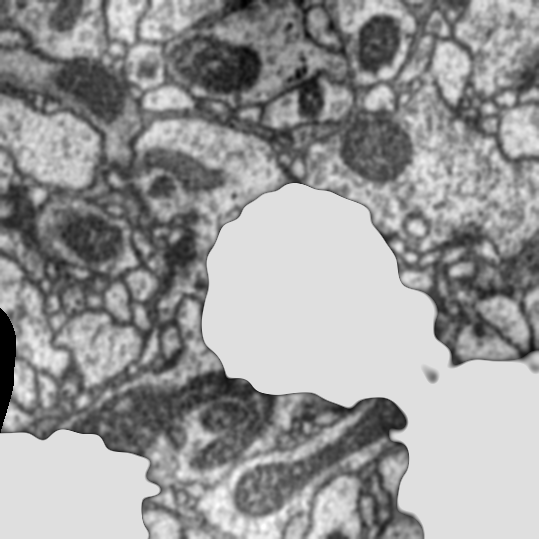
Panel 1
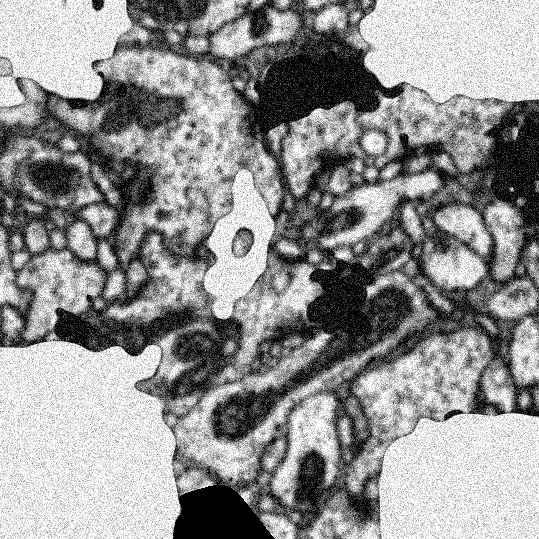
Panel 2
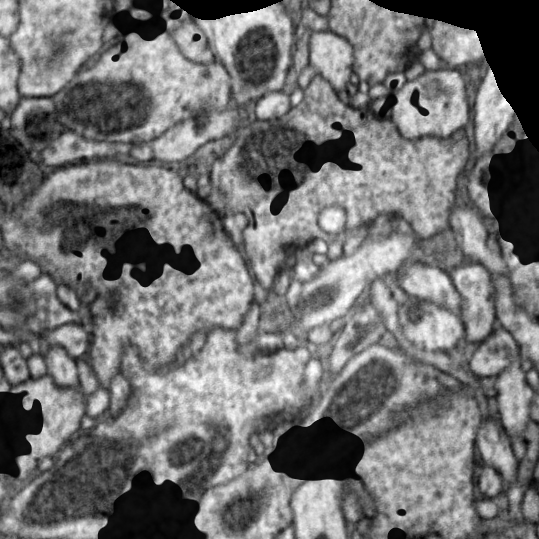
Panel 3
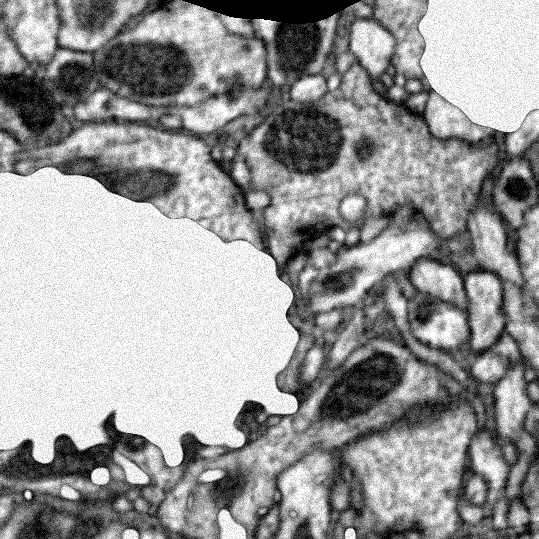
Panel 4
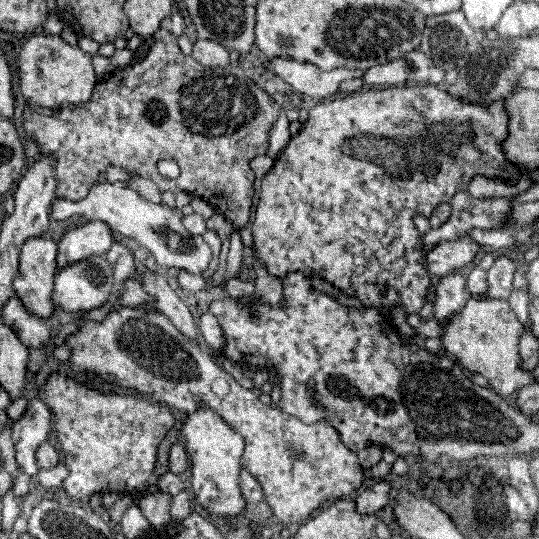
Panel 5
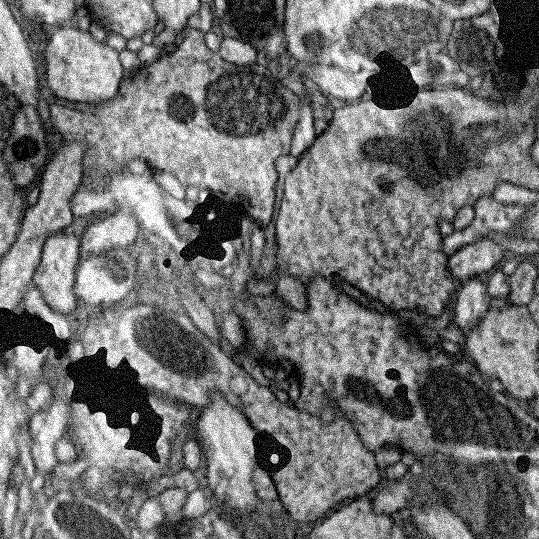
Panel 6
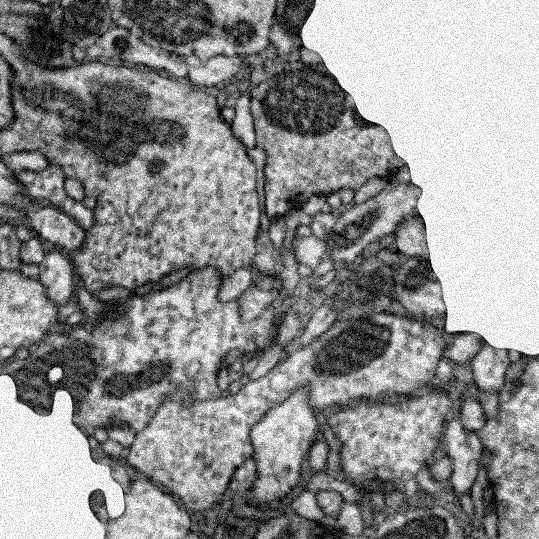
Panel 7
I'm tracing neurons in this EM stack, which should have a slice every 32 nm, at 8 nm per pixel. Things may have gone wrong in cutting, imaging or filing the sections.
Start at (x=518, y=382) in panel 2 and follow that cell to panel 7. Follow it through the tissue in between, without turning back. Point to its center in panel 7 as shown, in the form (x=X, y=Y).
(x=488, y=368)

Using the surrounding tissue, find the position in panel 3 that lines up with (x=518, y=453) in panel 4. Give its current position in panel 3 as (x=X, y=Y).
(x=525, y=442)

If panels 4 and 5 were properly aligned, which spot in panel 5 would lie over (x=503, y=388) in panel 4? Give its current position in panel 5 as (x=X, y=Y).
(x=17, y=353)

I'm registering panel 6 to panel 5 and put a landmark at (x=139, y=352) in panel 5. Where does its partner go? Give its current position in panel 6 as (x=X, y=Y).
(x=159, y=348)

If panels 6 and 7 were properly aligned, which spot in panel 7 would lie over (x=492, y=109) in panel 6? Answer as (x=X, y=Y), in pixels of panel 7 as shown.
(x=58, y=78)

